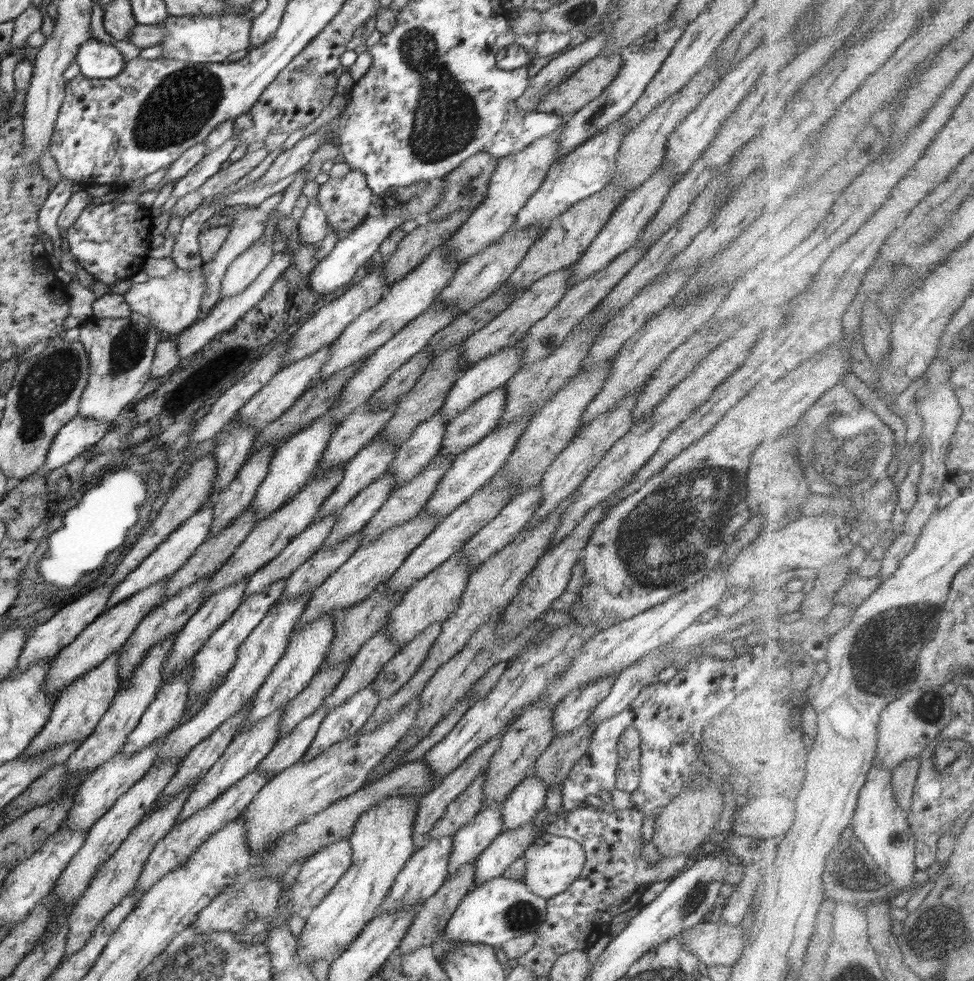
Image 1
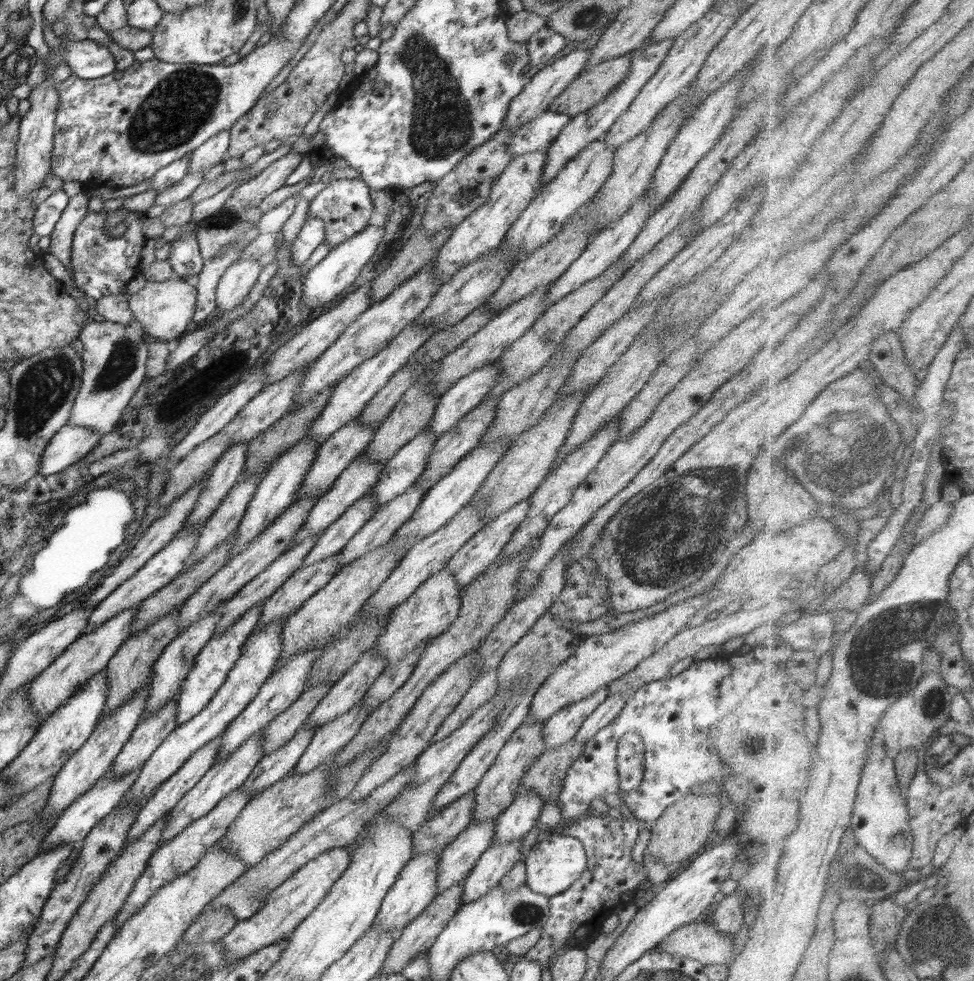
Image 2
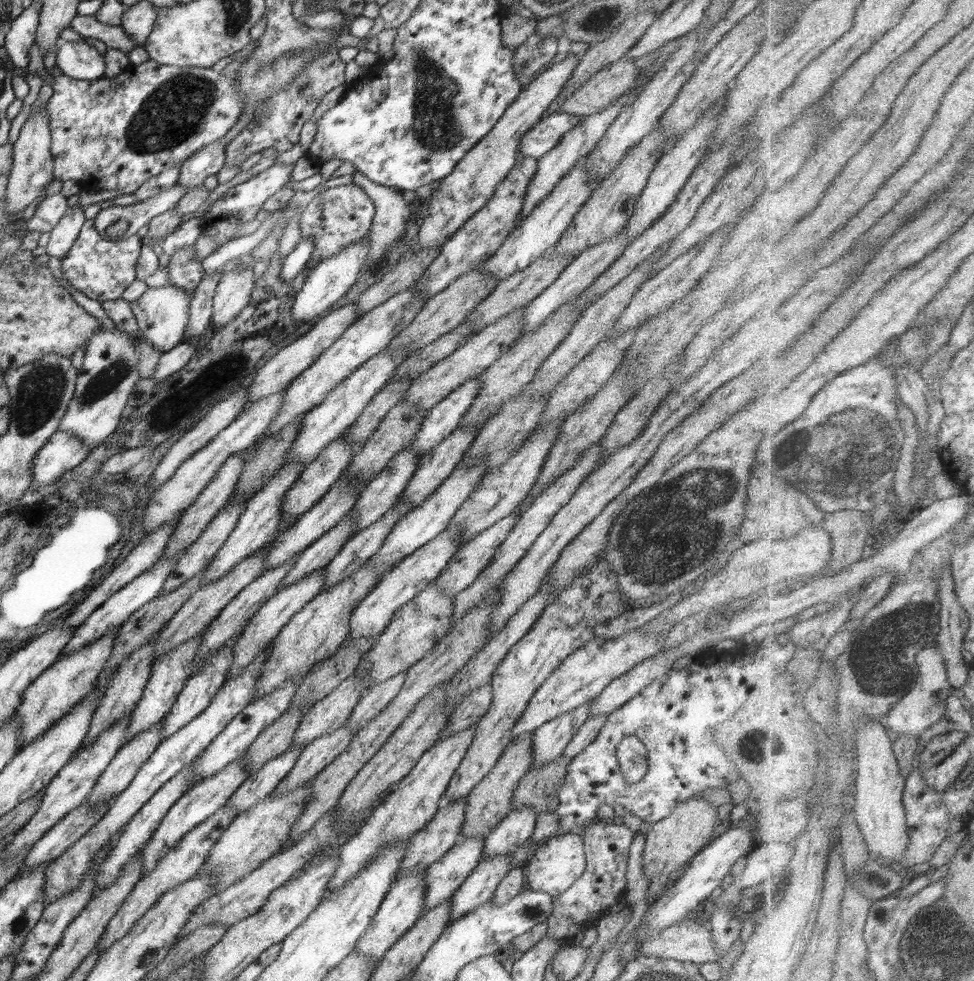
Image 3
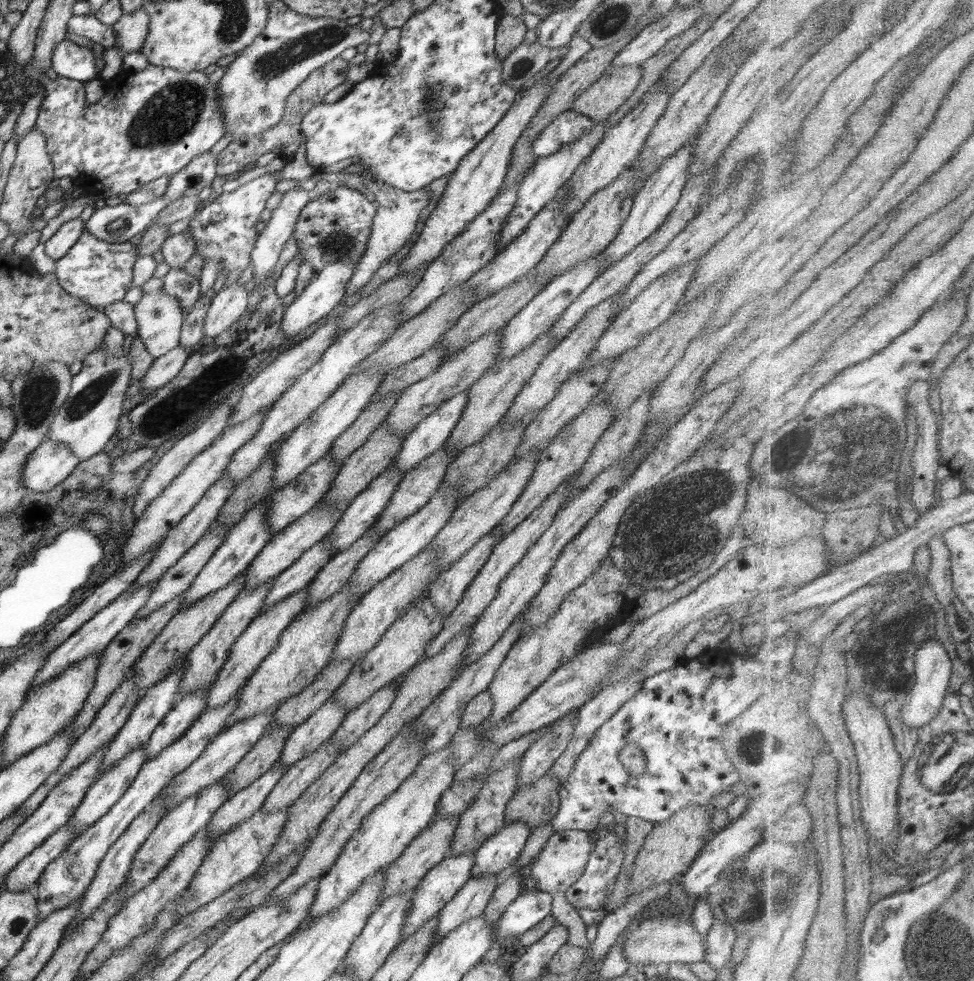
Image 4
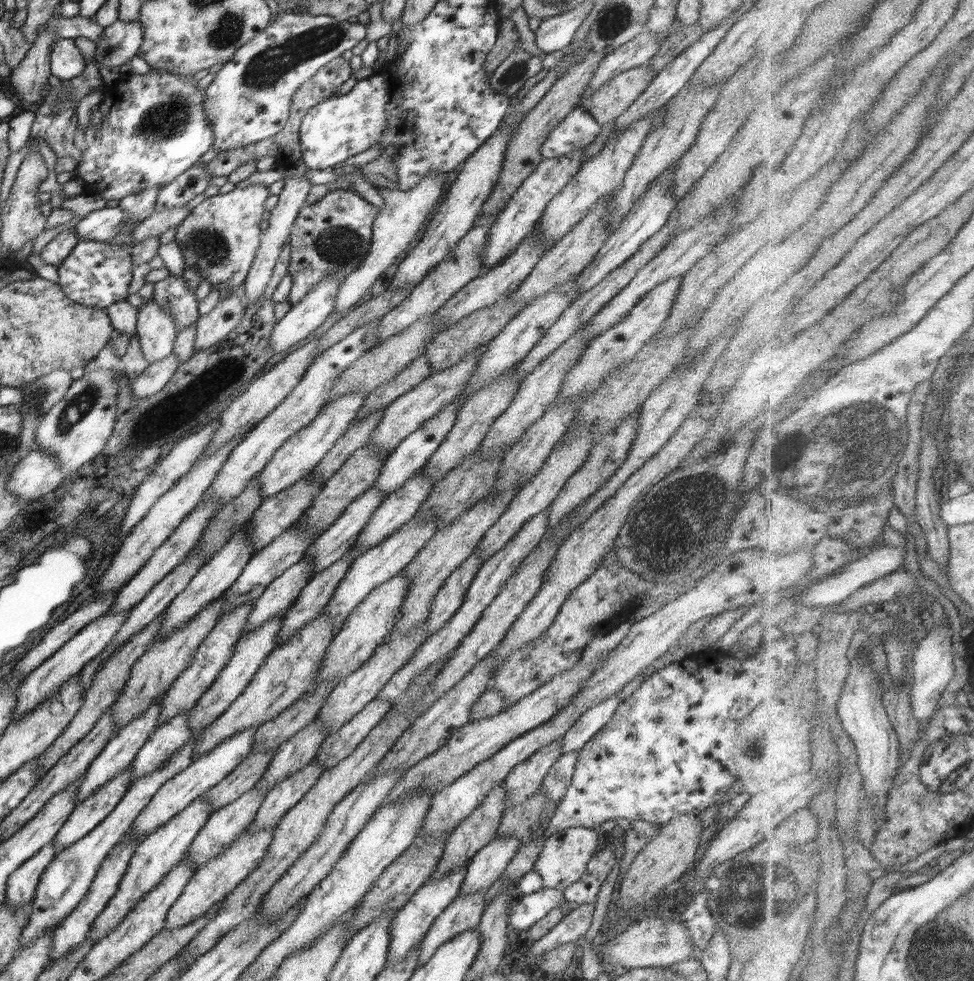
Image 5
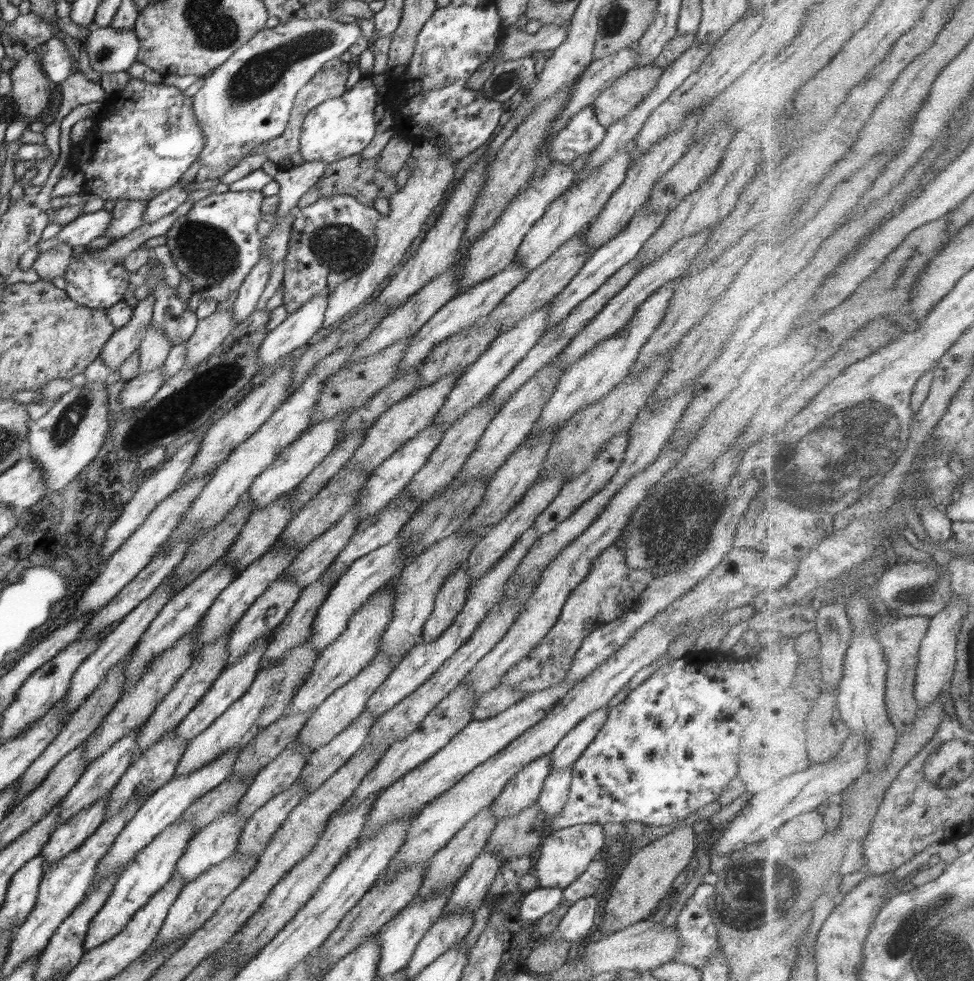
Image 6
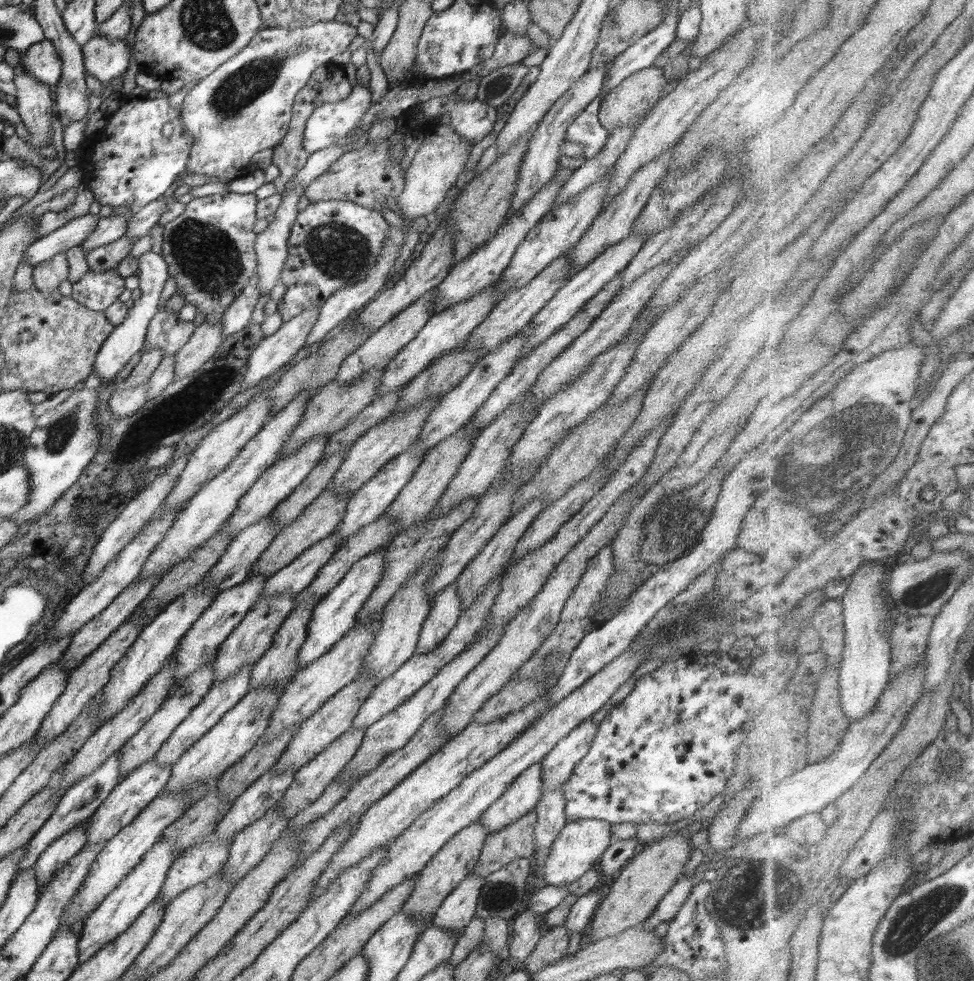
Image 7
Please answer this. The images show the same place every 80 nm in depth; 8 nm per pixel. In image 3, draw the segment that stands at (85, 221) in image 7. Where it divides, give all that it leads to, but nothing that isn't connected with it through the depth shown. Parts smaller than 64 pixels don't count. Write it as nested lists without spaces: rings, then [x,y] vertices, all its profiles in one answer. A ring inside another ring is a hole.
[[[174,186],[139,203],[128,206],[110,205],[101,209],[93,218],[95,229],[101,237],[108,240],[130,238],[153,218],[172,209],[187,192],[184,187]]]

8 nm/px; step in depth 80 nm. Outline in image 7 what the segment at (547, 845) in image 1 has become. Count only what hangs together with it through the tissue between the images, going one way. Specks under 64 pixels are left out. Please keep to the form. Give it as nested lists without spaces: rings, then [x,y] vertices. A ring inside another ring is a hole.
[[[582,819],[565,823],[550,847],[545,864],[540,866],[540,874],[546,879],[547,884],[554,886],[572,884],[597,865],[602,853],[606,852],[614,839],[610,825],[607,820],[600,819]]]

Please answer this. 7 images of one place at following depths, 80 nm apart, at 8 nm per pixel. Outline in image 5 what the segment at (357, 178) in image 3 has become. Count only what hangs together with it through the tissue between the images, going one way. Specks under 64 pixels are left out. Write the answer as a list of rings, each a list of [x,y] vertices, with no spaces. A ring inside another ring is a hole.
[[[430,171],[424,175],[423,180],[420,180],[420,184],[416,184],[416,187],[410,188],[410,190],[390,190],[388,188],[378,190],[385,201],[385,205],[382,209],[379,209],[378,216],[373,222],[369,253],[365,256],[361,266],[344,277],[339,284],[333,312],[342,312],[342,310],[350,310],[350,308],[358,306],[360,300],[372,288],[372,284],[381,279],[380,276],[386,272],[387,268],[390,268],[396,262],[400,262],[400,254],[404,254],[408,250],[410,242],[418,236],[418,232],[424,226],[428,214],[434,210],[434,206],[438,204],[438,200],[442,197],[442,187],[446,175],[447,173]]]

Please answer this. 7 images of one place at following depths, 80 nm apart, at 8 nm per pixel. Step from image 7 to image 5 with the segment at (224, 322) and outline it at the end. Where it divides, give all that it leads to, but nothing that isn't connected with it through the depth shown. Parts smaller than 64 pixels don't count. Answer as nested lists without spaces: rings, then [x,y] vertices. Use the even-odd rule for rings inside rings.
[[[288,175],[288,178],[284,178],[284,190],[278,194],[278,203],[270,211],[269,226],[261,233],[261,243],[258,247],[256,258],[252,263],[248,276],[243,281],[244,296],[242,297],[245,297],[246,307],[264,294],[264,290],[266,290],[266,286],[268,286],[272,276],[272,269],[278,262],[278,255],[282,250],[282,246],[288,242],[291,224],[296,220],[302,205],[307,204],[306,199],[311,197],[308,195],[311,193],[312,187],[313,185],[310,184],[308,178],[292,178],[290,175]]]

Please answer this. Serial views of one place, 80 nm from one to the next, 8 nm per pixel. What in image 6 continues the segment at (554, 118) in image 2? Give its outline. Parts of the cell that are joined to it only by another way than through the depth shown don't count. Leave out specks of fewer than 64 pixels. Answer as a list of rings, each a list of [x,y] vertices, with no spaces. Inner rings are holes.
[[[592,106],[574,114],[552,140],[549,155],[554,161],[571,164],[582,154],[592,153],[604,140],[606,129],[596,118]]]

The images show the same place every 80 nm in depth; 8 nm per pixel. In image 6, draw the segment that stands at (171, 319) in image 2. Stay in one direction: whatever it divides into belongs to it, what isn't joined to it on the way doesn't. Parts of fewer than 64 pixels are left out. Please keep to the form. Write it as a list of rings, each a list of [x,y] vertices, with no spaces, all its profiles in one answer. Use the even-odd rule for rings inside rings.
[[[153,323],[147,326],[146,335],[137,348],[139,352],[139,374],[152,372],[159,366],[163,366],[172,345],[166,339],[163,330],[155,328]]]

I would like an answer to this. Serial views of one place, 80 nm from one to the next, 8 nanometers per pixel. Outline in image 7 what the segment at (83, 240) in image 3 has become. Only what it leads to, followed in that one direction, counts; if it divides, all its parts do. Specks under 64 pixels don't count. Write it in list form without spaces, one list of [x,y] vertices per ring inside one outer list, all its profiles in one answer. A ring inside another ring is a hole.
[[[115,268],[108,270],[88,270],[76,283],[72,285],[71,297],[94,312],[105,311],[111,304],[118,301],[118,296],[124,292],[124,276],[118,274]]]

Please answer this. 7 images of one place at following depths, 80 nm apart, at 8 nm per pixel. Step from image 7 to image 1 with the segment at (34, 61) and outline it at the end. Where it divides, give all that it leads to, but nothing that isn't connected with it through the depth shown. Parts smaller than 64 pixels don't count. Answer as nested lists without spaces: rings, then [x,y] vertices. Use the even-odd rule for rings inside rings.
[[[94,38],[78,48],[75,61],[87,78],[116,78],[126,64],[116,47]]]

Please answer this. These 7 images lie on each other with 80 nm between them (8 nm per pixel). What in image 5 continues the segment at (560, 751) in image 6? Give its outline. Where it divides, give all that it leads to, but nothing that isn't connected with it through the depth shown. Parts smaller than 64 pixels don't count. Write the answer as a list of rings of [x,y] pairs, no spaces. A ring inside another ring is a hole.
[[[621,692],[603,700],[600,704],[586,709],[574,726],[561,738],[561,752],[566,754],[571,750],[581,750],[585,744],[612,720],[616,708],[621,703]]]

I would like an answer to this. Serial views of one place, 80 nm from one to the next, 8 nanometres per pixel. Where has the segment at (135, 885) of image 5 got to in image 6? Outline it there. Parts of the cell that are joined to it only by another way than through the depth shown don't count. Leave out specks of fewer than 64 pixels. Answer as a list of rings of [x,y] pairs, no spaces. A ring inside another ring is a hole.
[[[177,820],[171,824],[166,830],[163,830],[150,844],[146,845],[134,860],[130,861],[123,867],[122,872],[118,875],[113,886],[111,895],[108,896],[104,906],[94,916],[89,924],[85,939],[84,950],[92,950],[107,940],[114,938],[121,930],[126,928],[126,924],[130,919],[142,908],[148,904],[148,901],[156,894],[168,881],[171,880],[175,871],[178,859],[185,853],[185,846],[194,836],[191,820]]]

